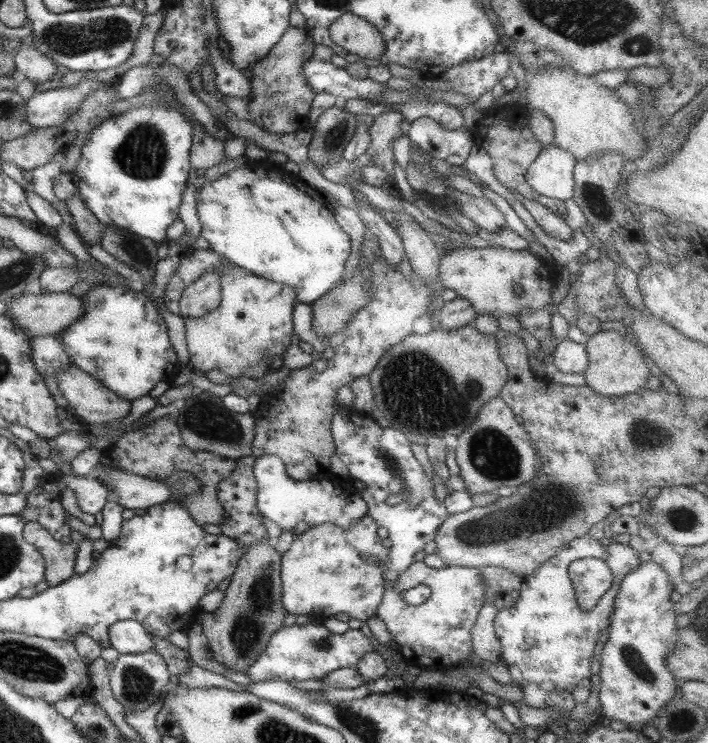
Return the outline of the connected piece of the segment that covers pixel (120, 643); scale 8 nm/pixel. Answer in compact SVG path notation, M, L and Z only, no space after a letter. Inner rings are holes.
M119 620L107 631L109 646L118 654L154 651L152 636L135 620Z

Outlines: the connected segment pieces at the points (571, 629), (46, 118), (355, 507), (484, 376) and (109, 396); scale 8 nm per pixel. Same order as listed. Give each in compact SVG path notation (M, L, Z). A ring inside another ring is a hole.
M587 532L579 538L569 540L551 558L523 576L517 602L509 608L498 609L493 621L494 635L501 648L501 663L510 674L510 684L523 692L521 704L533 708L553 708L561 712L558 719L570 723L569 712L575 704L570 692L580 680L589 679L589 665L599 647L597 636L603 628L608 627L619 583L639 565L638 554L628 543L598 541ZM589 557L603 560L613 578L611 586L599 602L591 610L583 612L576 603L567 565L574 560Z
M82 78L71 88L57 87L41 93L35 92L25 101L26 119L35 128L47 128L62 124L76 110L80 102L103 82Z
M263 455L255 459L252 466L252 473L254 479L257 481L257 496L255 506L264 518L272 520L281 528L281 530L292 530L297 522L305 522L308 528L317 526L328 522L334 524L339 528L349 528L352 524L355 524L362 516L365 516L368 512L368 507L365 504L365 500L360 498L361 493L358 490L353 490L353 494L347 496L346 488L335 488L331 486L329 482L327 484L321 484L318 480L300 480L296 481L287 476L284 462L275 455Z
M463 326L451 330L433 329L428 333L422 335L411 334L406 336L401 342L398 342L395 346L391 347L383 354L383 357L377 362L377 367L368 375L369 384L371 384L371 390L373 391L373 409L378 410L384 419L390 423L389 428L395 428L399 430L405 437L410 434L419 434L415 430L423 430L423 432L429 432L429 436L447 436L447 434L453 434L458 436L461 432L464 432L469 425L473 425L475 417L479 409L489 402L489 400L496 398L501 391L501 386L505 385L507 381L507 368L501 362L499 358L499 352L497 352L496 338L492 334L481 334L477 329L470 326Z
M75 366L61 368L55 377L57 389L73 408L73 413L90 426L120 420L131 410L131 402L119 399Z

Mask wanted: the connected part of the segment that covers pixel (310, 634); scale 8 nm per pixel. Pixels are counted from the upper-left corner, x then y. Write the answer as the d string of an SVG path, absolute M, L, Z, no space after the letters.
M322 624L282 626L273 636L258 656L258 659L246 668L243 674L253 682L263 680L282 680L293 684L301 680L320 680L328 672L340 668L352 668L356 670L357 661L367 652L373 652L371 639L365 638L360 630L348 629L344 634L331 634Z

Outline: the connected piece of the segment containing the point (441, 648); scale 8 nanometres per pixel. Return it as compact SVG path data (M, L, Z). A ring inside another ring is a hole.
M413 561L409 568L406 568L398 579L392 584L384 587L381 602L375 611L375 617L385 623L385 628L392 639L397 643L402 660L414 667L427 669L429 671L442 672L452 668L458 668L467 663L467 657L472 653L471 636L469 631L475 624L478 610L484 603L484 580L482 579L481 568L445 566L443 568L429 568L423 561ZM414 589L427 589L430 595L425 602L416 607L405 604L401 598L401 592Z

